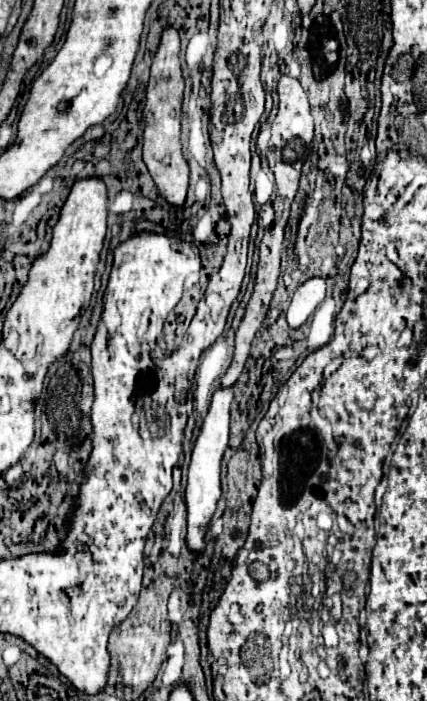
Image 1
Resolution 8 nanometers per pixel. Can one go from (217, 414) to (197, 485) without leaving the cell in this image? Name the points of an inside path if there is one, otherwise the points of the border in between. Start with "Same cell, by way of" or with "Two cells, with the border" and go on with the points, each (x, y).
Same cell, by way of (211, 450)

